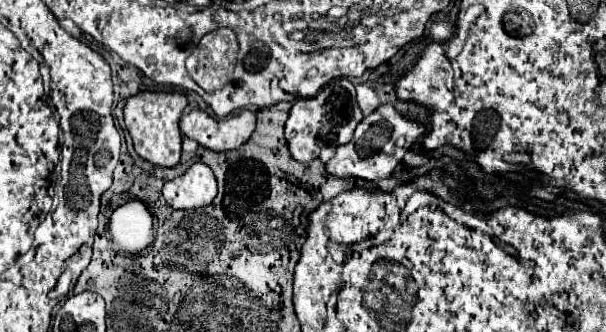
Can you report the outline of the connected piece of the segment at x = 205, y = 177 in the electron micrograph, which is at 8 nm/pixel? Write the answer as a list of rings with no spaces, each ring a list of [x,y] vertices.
[[[198,161],[180,177],[164,183],[164,199],[174,209],[198,209],[210,205],[218,193],[212,169]]]

